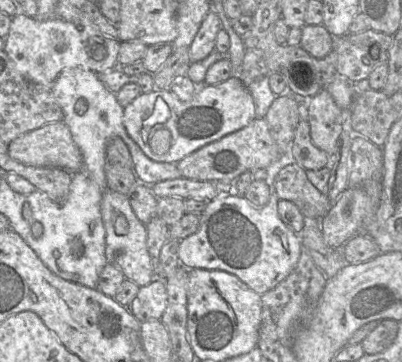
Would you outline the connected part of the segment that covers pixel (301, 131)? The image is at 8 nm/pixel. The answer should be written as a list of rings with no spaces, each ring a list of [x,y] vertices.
[[[301,118],[296,127],[291,153],[295,162],[305,170],[320,170],[328,161],[328,155],[313,144],[310,125],[305,118]]]

